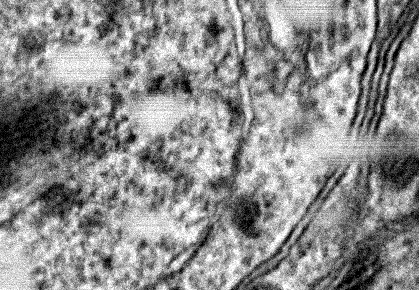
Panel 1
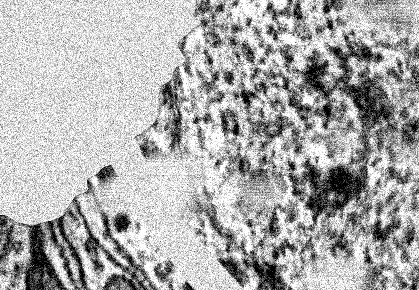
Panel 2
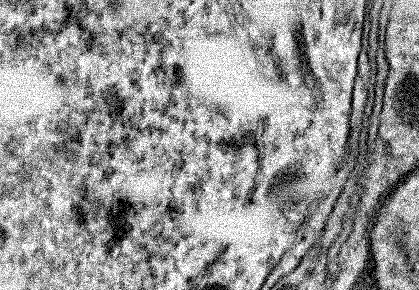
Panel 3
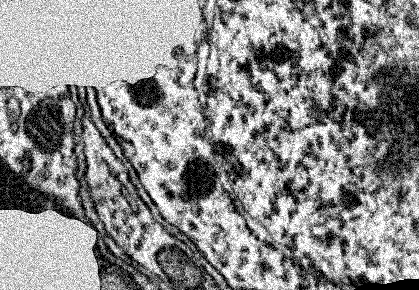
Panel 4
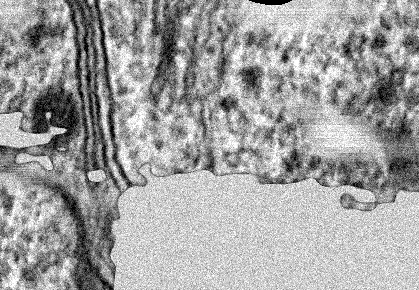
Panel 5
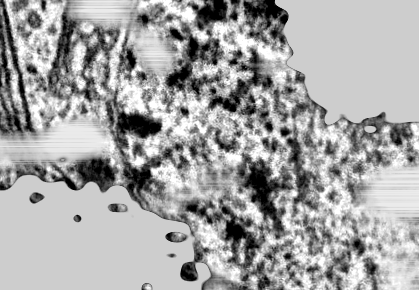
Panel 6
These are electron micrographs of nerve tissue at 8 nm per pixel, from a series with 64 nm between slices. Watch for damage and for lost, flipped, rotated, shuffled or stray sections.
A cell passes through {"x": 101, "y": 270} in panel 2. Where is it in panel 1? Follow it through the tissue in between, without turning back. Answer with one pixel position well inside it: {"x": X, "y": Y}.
{"x": 313, "y": 259}

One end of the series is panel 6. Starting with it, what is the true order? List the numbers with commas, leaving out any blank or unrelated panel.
6, 3, 2, 5, 1, 4

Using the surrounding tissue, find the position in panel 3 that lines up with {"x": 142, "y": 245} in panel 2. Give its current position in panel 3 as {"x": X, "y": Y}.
{"x": 267, "y": 250}

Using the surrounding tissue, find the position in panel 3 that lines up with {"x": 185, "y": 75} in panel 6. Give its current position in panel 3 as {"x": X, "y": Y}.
{"x": 187, "y": 97}

